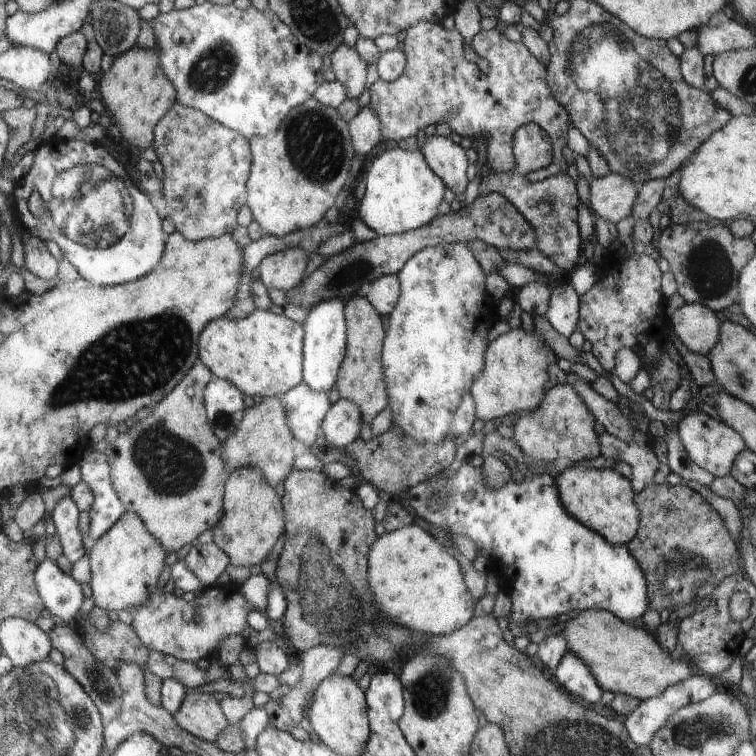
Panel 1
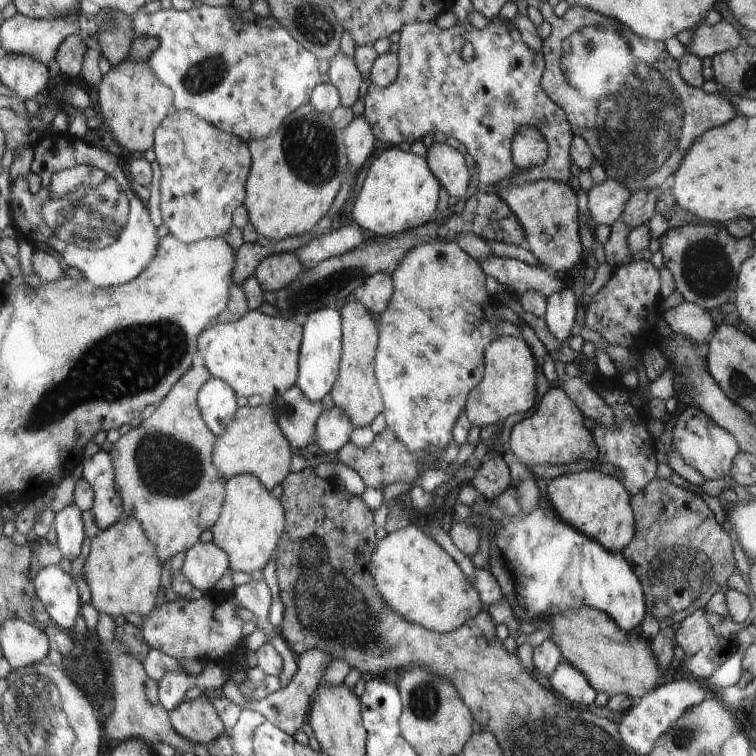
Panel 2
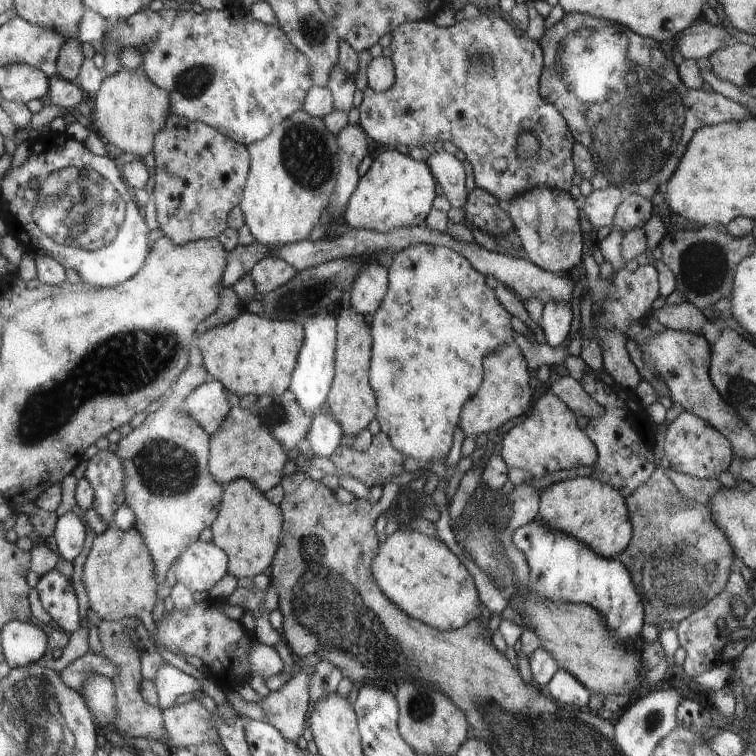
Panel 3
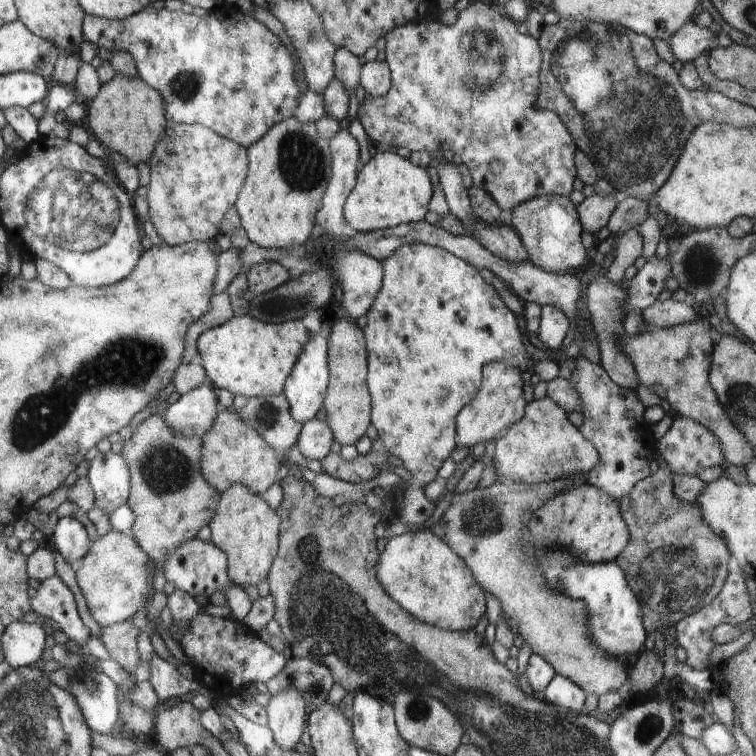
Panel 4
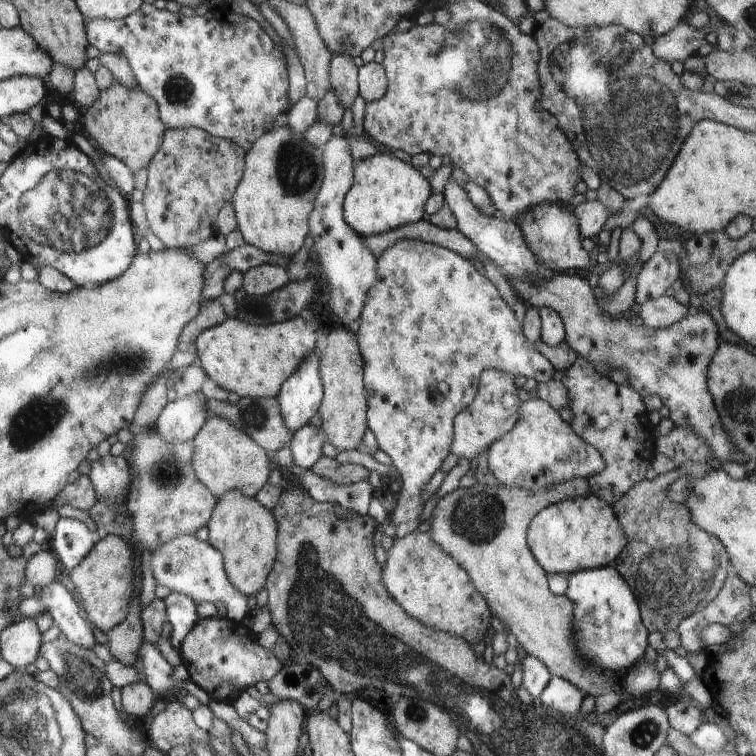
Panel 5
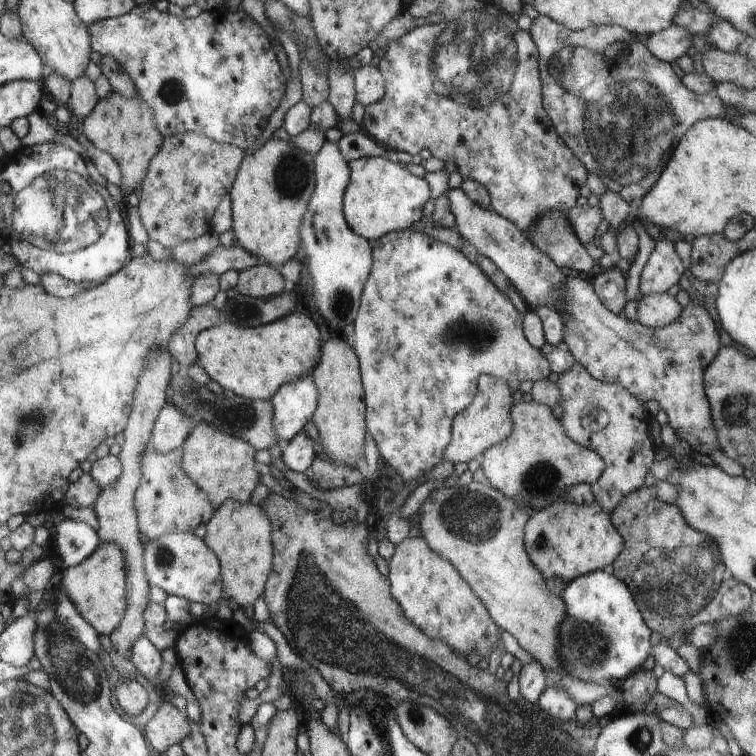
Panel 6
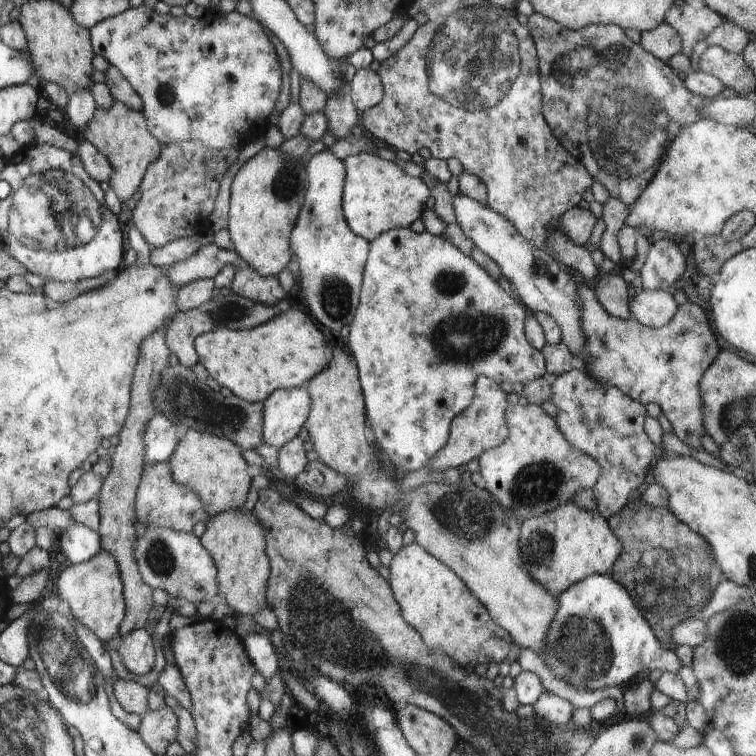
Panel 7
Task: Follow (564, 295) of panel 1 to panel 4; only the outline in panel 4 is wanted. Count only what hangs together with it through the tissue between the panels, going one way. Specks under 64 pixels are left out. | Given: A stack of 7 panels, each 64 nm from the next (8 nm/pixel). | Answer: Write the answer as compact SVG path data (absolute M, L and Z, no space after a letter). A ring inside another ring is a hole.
M554 306L541 307L541 322L537 335L548 349L556 350L565 345L571 330L571 321L566 318L564 312L560 312Z

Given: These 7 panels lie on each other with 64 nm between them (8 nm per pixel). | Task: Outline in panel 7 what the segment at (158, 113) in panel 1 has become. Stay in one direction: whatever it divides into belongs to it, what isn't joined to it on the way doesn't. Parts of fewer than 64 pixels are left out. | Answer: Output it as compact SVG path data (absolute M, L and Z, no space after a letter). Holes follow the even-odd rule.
M114 100L114 106L108 110L99 106L94 120L84 130L84 138L98 146L112 160L114 174L109 186L114 189L114 194L121 203L126 202L140 189L146 169L164 151L164 146L154 138L153 134L150 134L143 111L130 110L118 100Z

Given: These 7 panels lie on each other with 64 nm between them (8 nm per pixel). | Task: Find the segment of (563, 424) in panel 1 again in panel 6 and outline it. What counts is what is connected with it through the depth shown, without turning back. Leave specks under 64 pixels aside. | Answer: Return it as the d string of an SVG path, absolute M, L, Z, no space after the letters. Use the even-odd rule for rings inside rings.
M520 400L514 404L510 416L513 419L513 433L480 458L486 481L506 498L539 511L562 500L564 492L572 486L592 485L602 478L605 460L594 450L574 442L549 406L538 401Z

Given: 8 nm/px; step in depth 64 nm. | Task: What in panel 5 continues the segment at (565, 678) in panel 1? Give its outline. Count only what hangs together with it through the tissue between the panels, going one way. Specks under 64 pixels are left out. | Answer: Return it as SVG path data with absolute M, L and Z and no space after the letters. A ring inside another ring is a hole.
M550 677L546 688L540 693L537 702L554 708L562 714L574 716L580 710L585 694L573 683L560 677Z

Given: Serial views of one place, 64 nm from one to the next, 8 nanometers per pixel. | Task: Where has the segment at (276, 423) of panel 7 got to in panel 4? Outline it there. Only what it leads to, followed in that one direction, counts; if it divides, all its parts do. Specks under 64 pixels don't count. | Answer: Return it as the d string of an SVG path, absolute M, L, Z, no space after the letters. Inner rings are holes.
M322 322L318 331L312 334L312 340L306 344L305 350L301 350L301 358L296 362L296 367L292 370L292 375L285 382L286 400L290 402L290 414L294 416L296 422L304 424L306 420L314 418L316 412L322 408L322 400L326 394L326 384L329 384L329 350L330 350L330 322Z

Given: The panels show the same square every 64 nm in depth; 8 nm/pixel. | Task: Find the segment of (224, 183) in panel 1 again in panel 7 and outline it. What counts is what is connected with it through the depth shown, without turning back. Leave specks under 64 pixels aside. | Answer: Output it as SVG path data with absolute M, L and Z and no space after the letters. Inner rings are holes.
M198 140L172 142L164 147L161 156L146 169L139 189L142 195L136 200L137 205L132 213L134 226L150 247L160 248L166 242L180 238L184 232L188 232L186 236L192 236L192 222L186 218L182 208L214 206L216 192L221 190L222 178L226 178L226 170L237 162L238 154L239 149L214 150Z

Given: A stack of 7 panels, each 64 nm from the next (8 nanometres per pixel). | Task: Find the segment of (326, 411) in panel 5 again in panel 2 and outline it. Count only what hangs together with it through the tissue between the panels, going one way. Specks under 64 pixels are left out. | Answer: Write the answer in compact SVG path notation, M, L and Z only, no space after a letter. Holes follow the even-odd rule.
M351 297L342 307L342 362L341 374L334 385L332 400L336 408L344 410L354 427L368 426L385 410L381 391L378 390L377 375L374 374L374 357L377 356L378 326L372 312Z

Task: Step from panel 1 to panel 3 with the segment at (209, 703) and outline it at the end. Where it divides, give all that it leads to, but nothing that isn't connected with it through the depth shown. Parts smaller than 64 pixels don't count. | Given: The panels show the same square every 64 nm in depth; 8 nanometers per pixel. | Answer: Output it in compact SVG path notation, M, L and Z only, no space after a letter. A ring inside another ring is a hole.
M198 697L166 710L162 710L166 743L171 751L193 749L200 744L216 744L220 741L218 726L214 726L211 714Z

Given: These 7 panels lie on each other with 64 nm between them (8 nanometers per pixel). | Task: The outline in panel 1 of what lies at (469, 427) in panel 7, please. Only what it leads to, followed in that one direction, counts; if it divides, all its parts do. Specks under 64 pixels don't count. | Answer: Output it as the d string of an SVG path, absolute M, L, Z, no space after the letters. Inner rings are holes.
M512 328L490 342L485 352L485 368L470 389L476 402L476 418L500 422L508 414L533 411L542 400L542 388L548 378L546 356L556 358L554 350L535 329Z

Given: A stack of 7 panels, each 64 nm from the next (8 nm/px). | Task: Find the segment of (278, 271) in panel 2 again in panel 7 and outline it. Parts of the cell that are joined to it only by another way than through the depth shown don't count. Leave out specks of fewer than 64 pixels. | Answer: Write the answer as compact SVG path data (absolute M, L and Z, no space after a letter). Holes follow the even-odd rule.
M250 266L235 270L231 288L238 296L266 306L284 303L286 295L278 278L266 278Z

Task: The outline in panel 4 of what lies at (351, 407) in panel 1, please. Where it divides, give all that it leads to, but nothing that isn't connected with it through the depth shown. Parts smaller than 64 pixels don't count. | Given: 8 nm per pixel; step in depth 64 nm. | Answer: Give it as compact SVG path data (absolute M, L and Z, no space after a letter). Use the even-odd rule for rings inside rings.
M320 416L304 423L296 445L302 456L306 456L308 460L322 460L332 452L332 443L334 434L328 426L328 420Z

